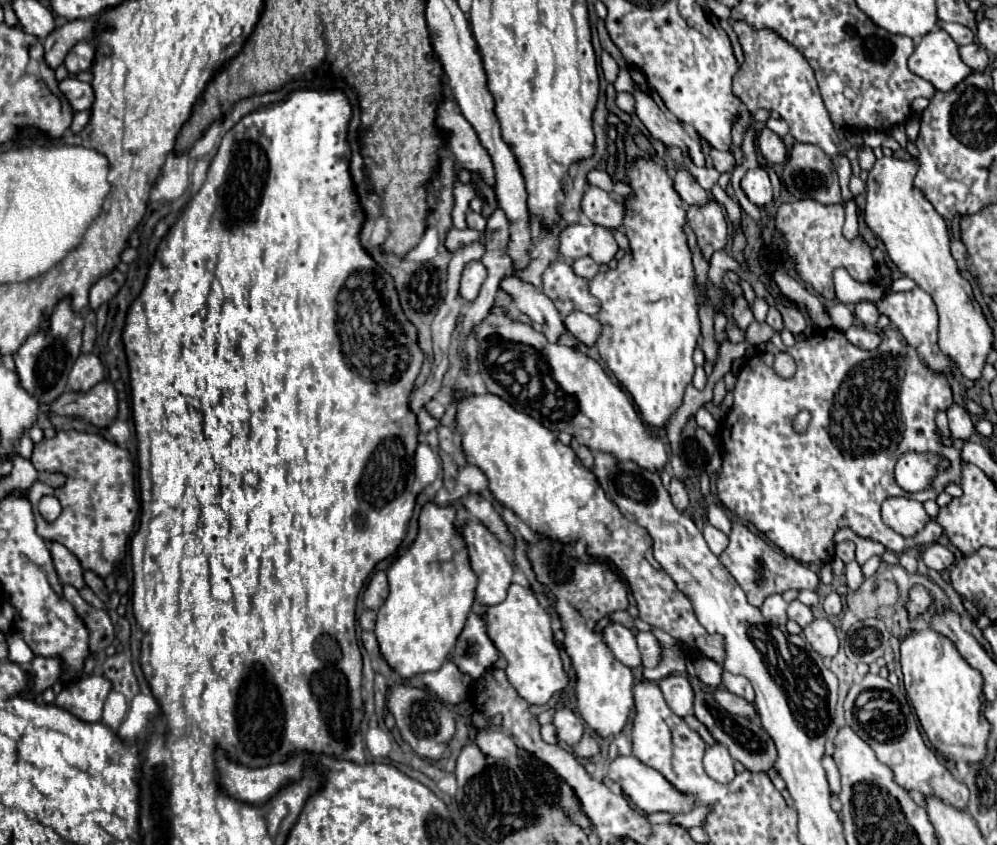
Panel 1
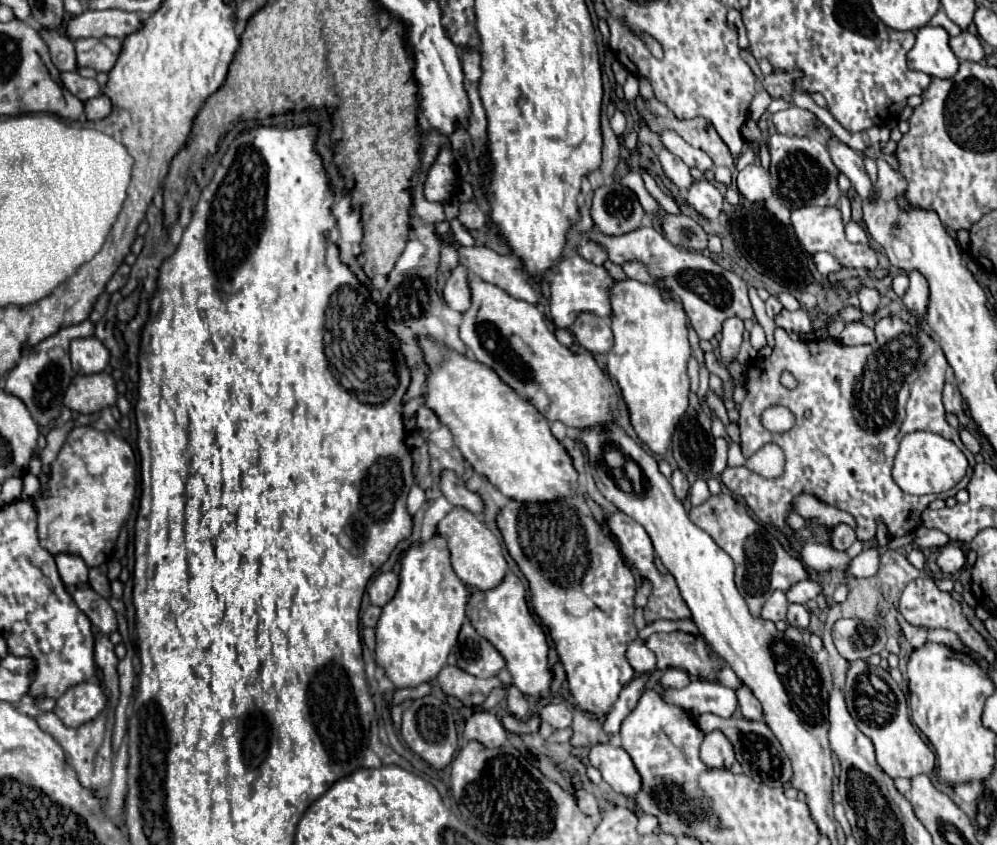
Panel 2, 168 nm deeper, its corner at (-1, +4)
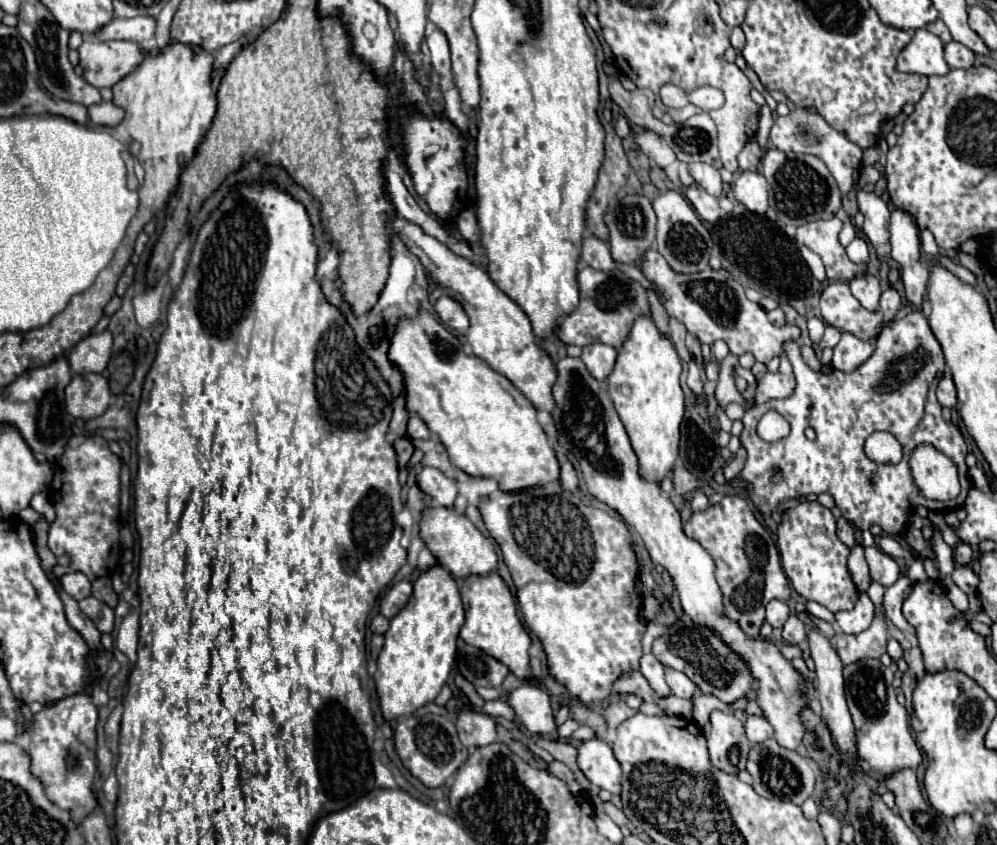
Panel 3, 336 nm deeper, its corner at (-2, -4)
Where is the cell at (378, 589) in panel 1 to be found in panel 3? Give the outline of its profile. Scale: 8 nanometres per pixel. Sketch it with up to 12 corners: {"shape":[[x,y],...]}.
{"shape":[[398,581],[380,599],[380,613],[392,619],[410,599],[412,583]]}

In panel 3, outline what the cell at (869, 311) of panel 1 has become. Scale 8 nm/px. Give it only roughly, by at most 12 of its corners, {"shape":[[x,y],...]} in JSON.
{"shape":[[870,273],[854,277],[850,291],[868,311],[880,305],[882,289]]}

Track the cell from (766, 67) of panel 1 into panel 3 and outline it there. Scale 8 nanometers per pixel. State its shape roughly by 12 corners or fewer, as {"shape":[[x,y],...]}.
{"shape":[[854,185],[864,233],[888,257],[890,209],[874,193]]}

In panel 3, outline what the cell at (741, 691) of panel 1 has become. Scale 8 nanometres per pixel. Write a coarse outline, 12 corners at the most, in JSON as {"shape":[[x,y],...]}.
{"shape":[[748,715],[744,727],[750,743],[774,735],[762,715]]}

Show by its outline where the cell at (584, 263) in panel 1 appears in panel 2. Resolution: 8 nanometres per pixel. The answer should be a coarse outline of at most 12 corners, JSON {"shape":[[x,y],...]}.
{"shape":[[585,241],[579,255],[595,265],[607,261],[607,251],[595,241]]}

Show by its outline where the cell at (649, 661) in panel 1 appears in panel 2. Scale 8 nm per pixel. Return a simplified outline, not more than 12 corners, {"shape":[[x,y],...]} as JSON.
{"shape":[[653,633],[657,669],[715,681],[723,667],[701,635]]}

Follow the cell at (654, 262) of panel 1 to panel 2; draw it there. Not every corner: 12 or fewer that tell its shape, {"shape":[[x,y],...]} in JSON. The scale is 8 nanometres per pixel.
{"shape":[[611,287],[607,373],[663,455],[687,409],[687,315]]}

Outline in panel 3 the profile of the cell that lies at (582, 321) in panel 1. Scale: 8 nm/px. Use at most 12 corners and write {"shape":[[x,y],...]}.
{"shape":[[606,343],[582,347],[580,359],[592,377],[604,381],[616,349]]}

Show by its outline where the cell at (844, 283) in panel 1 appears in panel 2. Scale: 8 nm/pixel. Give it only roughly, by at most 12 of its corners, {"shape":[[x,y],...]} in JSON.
{"shape":[[813,253],[815,267],[821,275],[841,269],[829,253]]}

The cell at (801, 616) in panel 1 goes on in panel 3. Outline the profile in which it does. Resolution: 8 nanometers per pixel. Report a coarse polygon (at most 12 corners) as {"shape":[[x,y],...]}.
{"shape":[[796,615],[784,623],[782,637],[790,645],[806,641],[806,627]]}

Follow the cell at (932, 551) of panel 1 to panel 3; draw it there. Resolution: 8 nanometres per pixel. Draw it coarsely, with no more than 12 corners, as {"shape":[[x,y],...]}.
{"shape":[[956,567],[952,581],[968,595],[978,587],[978,575],[968,567]]}

